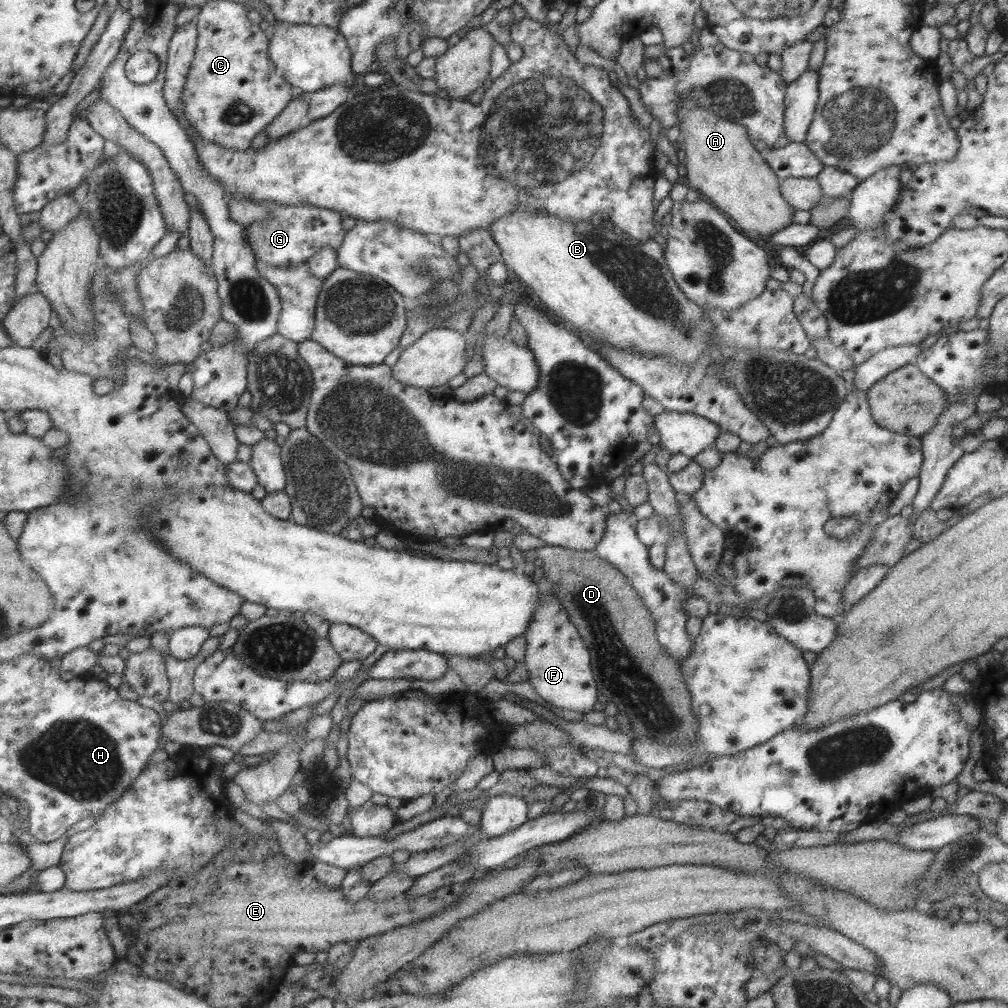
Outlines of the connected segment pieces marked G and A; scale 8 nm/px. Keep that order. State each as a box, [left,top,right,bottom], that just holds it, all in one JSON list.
[[245,204,345,267],[676,98,795,235]]

